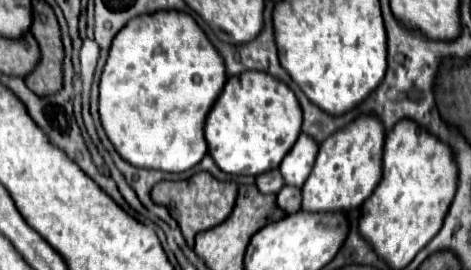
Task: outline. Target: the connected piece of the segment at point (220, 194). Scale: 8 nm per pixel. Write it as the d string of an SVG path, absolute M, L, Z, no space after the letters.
M198 172L190 180L180 180L180 182L160 182L152 188L152 200L164 208L168 208L170 216L178 222L186 244L192 248L194 246L194 236L198 232L210 230L218 224L222 224L236 200L236 184L234 182L218 182L212 178L208 172Z

